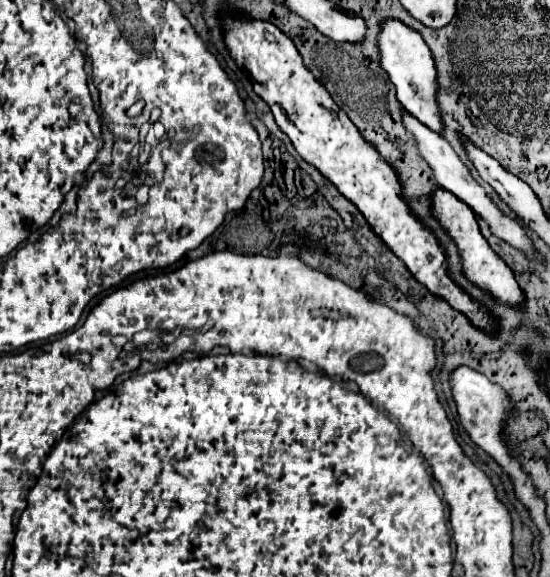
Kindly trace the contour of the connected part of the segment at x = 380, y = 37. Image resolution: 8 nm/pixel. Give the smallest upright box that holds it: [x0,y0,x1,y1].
[377,18,441,132]

